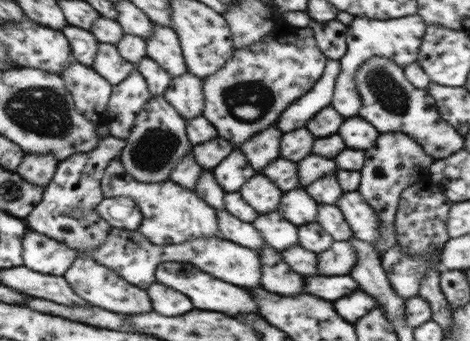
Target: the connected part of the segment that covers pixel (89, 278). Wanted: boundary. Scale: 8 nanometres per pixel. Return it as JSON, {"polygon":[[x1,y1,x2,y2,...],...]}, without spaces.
{"polygon":[[78,256,73,262,68,272,64,274,66,280,70,282,70,288,90,302,90,306,98,306,110,312,122,312,122,314,144,314,150,312,150,298,146,290,140,290,133,283,126,282,116,271,110,270,103,263,96,262,92,258]]}

